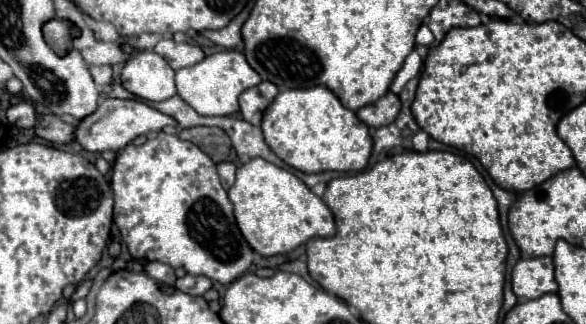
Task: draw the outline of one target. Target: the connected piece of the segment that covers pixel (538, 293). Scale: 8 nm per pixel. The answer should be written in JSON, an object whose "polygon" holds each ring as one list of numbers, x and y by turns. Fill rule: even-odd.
{"polygon":[[522,257,512,271,512,289,520,299,538,299,546,293,556,293,558,283,554,279,554,263,552,257]]}

